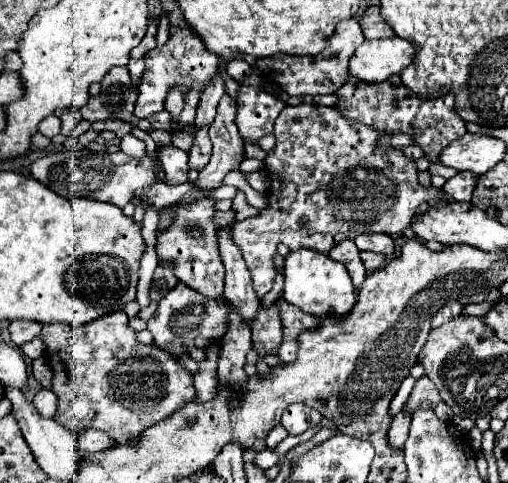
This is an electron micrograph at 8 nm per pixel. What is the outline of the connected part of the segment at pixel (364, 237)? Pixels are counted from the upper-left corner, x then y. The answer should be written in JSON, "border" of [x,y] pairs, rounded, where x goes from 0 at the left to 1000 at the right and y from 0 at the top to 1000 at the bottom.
{"border":[[[713,482],[697,495],[697,503],[709,520],[736,520],[736,524],[752,524],[752,528],[776,524],[776,499],[760,482]]]}

